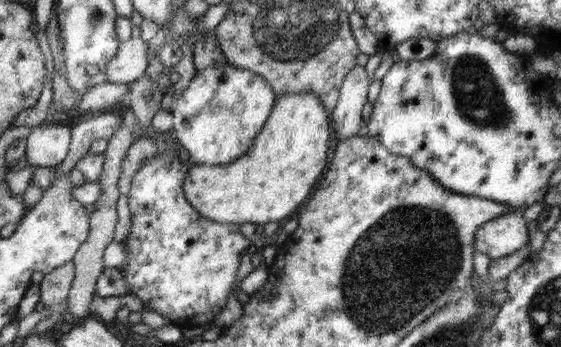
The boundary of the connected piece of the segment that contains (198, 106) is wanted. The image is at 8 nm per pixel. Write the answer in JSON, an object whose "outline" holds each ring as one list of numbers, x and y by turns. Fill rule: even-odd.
{"outline":[[210,67,197,71,190,85,174,100,172,132,188,150,190,162,226,165,248,153,272,112,277,94,260,75,244,68]]}

